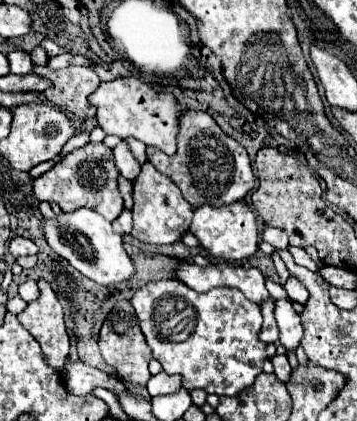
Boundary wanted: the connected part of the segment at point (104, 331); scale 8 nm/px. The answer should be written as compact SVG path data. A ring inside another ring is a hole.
M117 301L115 307L111 309L111 313L107 315L103 327L101 327L101 333L99 333L99 349L101 349L101 355L103 359L115 369L115 373L127 381L127 383L139 383L139 385L145 385L151 377L147 365L151 361L151 349L149 345L145 343L145 337L139 329L139 321L137 321L137 315L131 307L129 301Z

